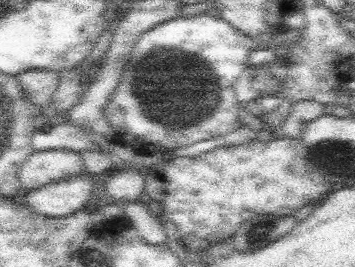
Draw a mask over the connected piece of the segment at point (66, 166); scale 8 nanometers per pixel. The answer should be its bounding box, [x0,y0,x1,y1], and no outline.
[19,149,85,193]

